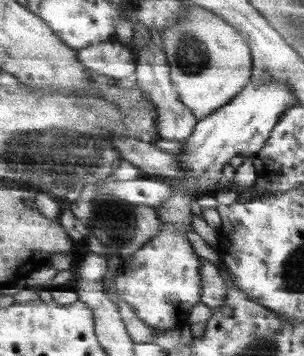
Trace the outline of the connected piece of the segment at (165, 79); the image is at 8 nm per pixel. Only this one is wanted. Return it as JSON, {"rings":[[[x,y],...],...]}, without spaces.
{"rings":[[[154,42],[138,50],[134,47],[137,59],[137,86],[139,86],[145,97],[155,106],[157,110],[157,134],[155,137],[164,140],[177,140],[183,143],[193,132],[199,121],[194,113],[179,99],[177,86],[171,78],[171,67],[169,66],[167,54]]]}

